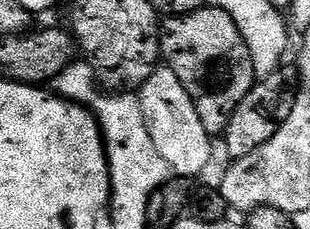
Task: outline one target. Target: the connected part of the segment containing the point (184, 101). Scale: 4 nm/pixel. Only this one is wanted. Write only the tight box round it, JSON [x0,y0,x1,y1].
[138,65,213,175]

